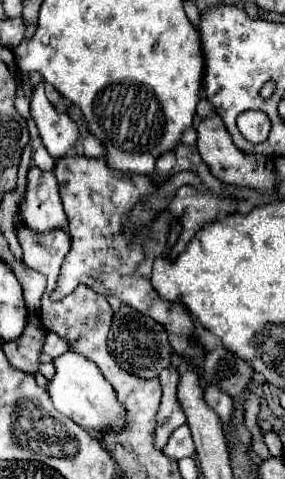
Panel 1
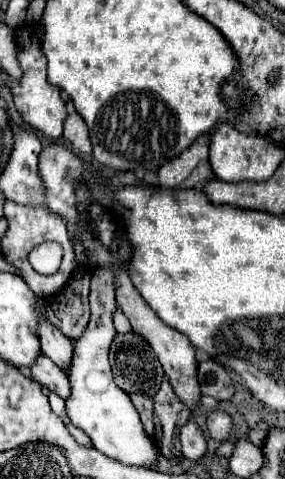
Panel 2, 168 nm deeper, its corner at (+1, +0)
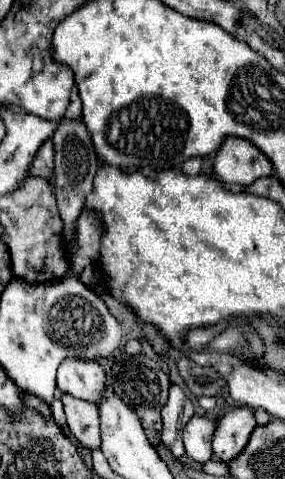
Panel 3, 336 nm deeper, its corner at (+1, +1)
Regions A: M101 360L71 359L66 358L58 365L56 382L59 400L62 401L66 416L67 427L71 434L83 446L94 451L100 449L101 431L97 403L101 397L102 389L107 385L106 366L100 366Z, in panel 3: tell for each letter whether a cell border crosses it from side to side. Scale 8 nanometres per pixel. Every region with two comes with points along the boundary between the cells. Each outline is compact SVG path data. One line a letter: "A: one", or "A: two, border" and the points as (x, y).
A: two, border (60, 392), (71, 393), (96, 404)

